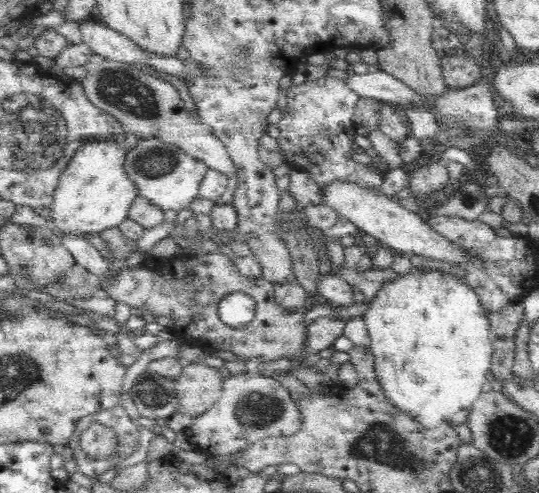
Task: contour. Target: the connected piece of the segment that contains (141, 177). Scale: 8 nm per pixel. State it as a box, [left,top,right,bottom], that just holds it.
[123,139,208,213]

